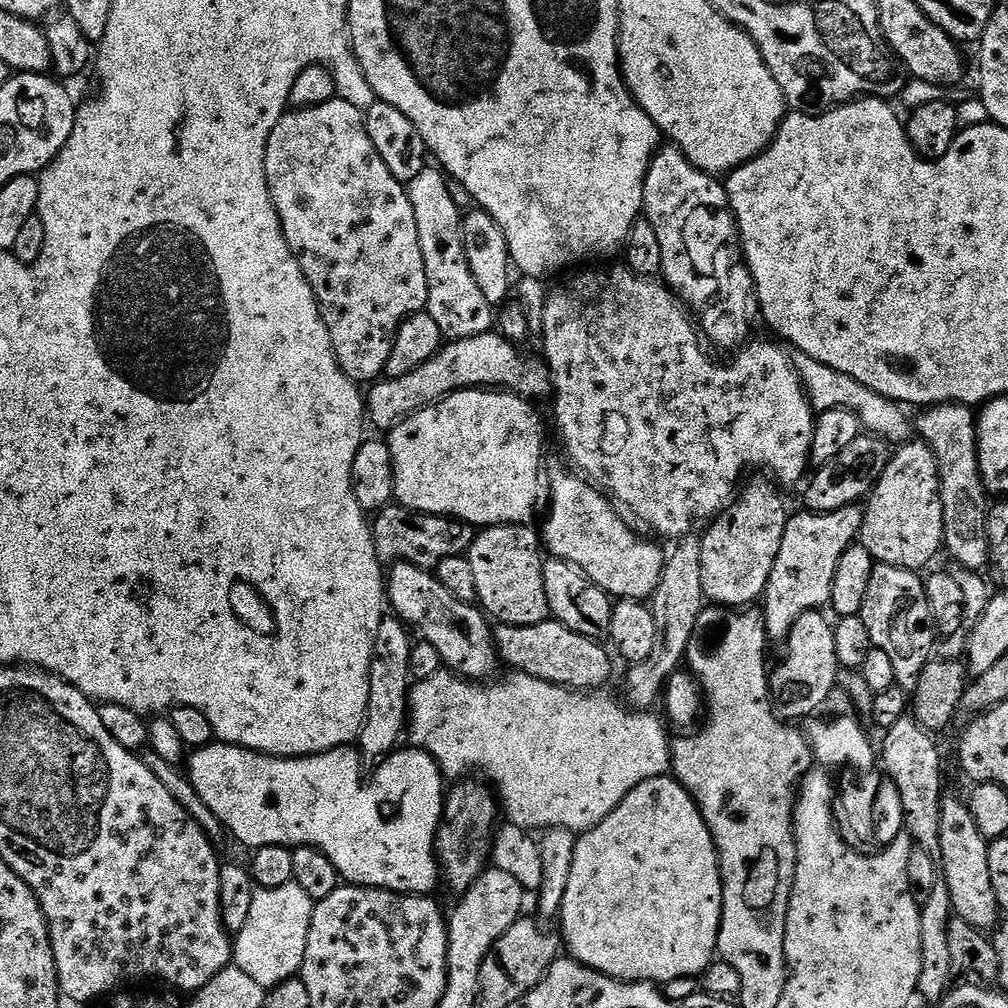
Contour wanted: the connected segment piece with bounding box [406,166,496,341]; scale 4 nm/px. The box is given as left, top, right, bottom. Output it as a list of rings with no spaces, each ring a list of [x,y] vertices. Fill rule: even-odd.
[[[429,166],[406,187],[418,225],[423,262],[426,264],[426,310],[443,331],[445,339],[451,341],[493,331],[496,324],[494,306],[483,297],[482,290],[470,271],[465,243],[462,240],[461,226],[464,216],[450,197],[451,185],[447,177],[437,167]]]

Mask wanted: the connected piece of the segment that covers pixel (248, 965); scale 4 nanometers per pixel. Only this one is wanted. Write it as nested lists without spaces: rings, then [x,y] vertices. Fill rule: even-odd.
[[[296,883],[273,888],[257,888],[254,902],[250,905],[250,914],[246,926],[234,936],[234,964],[242,970],[242,974],[250,974],[258,986],[266,990],[278,987],[282,982],[291,980],[304,967],[306,958],[306,938],[310,938],[310,918],[314,901],[302,886]]]

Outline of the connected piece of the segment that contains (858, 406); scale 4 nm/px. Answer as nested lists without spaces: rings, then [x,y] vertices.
[[[795,351],[792,356],[792,364],[804,384],[805,392],[815,411],[844,408],[857,416],[861,429],[865,433],[880,436],[892,446],[903,446],[913,439],[913,421],[912,424],[908,421],[908,416],[904,413],[907,411],[895,400],[862,386],[862,382],[854,382],[854,378],[850,378],[846,374],[834,371],[828,366],[822,366],[820,362],[810,358],[804,352]]]

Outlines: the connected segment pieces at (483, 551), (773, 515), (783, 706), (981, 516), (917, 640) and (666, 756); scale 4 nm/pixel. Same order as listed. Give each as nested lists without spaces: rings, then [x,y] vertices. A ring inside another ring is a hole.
[[[497,524],[485,528],[477,531],[476,541],[466,555],[470,567],[474,569],[479,607],[493,621],[514,626],[534,626],[549,619],[544,581],[546,556],[542,551],[542,536],[537,529],[535,532],[532,526],[523,524]]]
[[[771,479],[768,480],[756,480],[748,489],[745,487],[703,529],[705,532],[702,532],[700,542],[702,590],[705,601],[713,605],[728,610],[743,610],[755,605],[763,597],[770,582],[778,549],[782,546],[782,534],[786,534],[790,509],[780,497],[781,489]]]
[[[820,610],[807,612],[798,618],[798,622],[794,622],[788,639],[782,644],[784,657],[780,665],[773,667],[770,672],[770,691],[775,707],[781,717],[792,722],[815,717],[819,713],[816,711],[831,698],[832,691],[838,688],[842,676],[838,654],[834,650],[834,624],[824,614]]]
[[[934,404],[923,409],[918,420],[918,436],[931,448],[940,467],[938,502],[944,515],[944,548],[957,561],[959,567],[984,570],[988,562],[988,509],[990,493],[978,466],[978,446],[976,445],[976,416],[967,404]]]
[[[877,564],[870,574],[866,602],[862,602],[860,617],[866,622],[873,649],[890,658],[895,685],[907,694],[916,691],[922,670],[933,659],[936,641],[934,614],[930,614],[930,598],[926,598],[925,577],[911,568]]]
[[[442,670],[434,674],[428,680],[418,680],[413,683],[412,691],[408,697],[408,724],[410,725],[411,743],[415,747],[423,748],[425,752],[435,758],[440,766],[440,771],[444,773],[449,781],[459,782],[477,768],[480,772],[485,772],[489,776],[487,779],[494,785],[498,793],[498,804],[506,815],[507,823],[518,826],[525,830],[547,830],[549,828],[568,828],[574,833],[583,834],[594,826],[598,826],[605,820],[612,811],[642,782],[650,778],[669,775],[672,771],[672,745],[670,735],[664,729],[665,721],[652,716],[648,710],[633,710],[627,703],[615,700],[612,696],[607,696],[604,690],[573,690],[563,688],[557,684],[546,682],[542,678],[528,676],[524,672],[513,671],[512,676],[504,680],[504,684],[492,684],[496,682],[477,682],[462,676],[457,676],[455,672]]]

